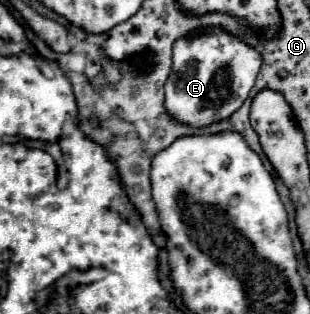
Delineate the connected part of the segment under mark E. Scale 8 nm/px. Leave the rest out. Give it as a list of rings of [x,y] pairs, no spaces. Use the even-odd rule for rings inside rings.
[[[223,28],[191,30],[173,44],[173,68],[165,82],[165,106],[175,120],[207,126],[229,118],[249,96],[263,64],[261,54]]]

